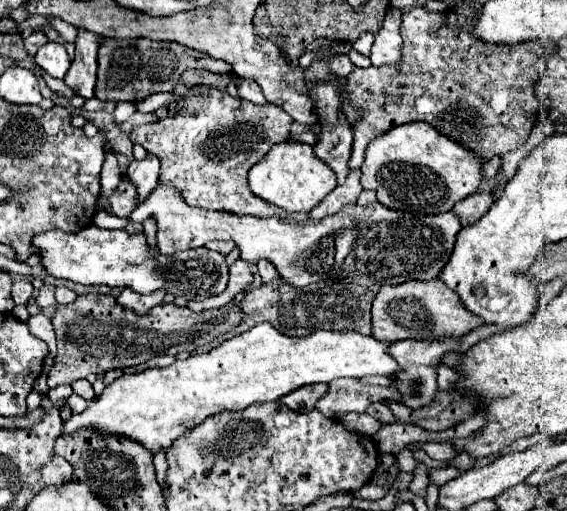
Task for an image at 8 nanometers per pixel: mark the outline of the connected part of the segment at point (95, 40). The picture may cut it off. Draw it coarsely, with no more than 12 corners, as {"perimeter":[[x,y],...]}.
{"perimeter":[[77,29],[65,83],[91,99],[99,35]]}

